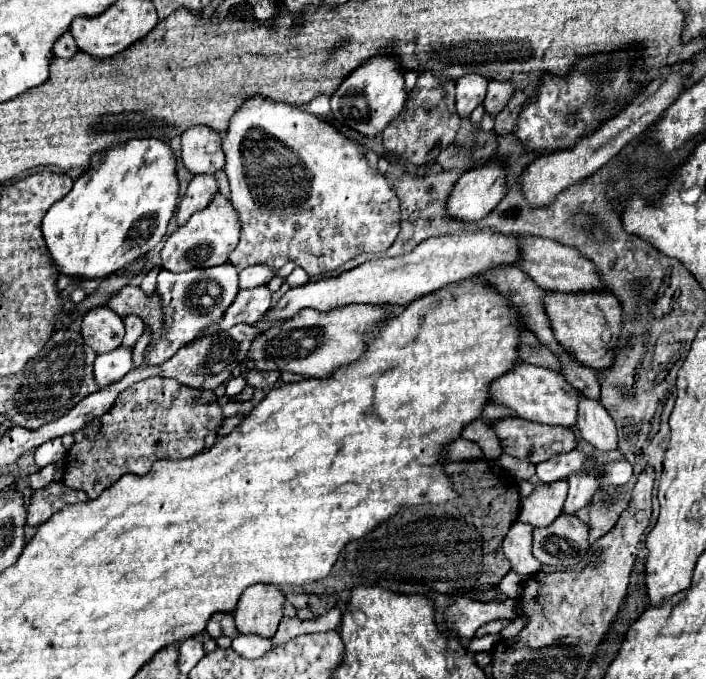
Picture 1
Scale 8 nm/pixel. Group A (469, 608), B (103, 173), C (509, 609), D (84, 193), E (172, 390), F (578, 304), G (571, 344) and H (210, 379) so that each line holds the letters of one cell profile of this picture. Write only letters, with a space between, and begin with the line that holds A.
A C
B D
E
F G
H

